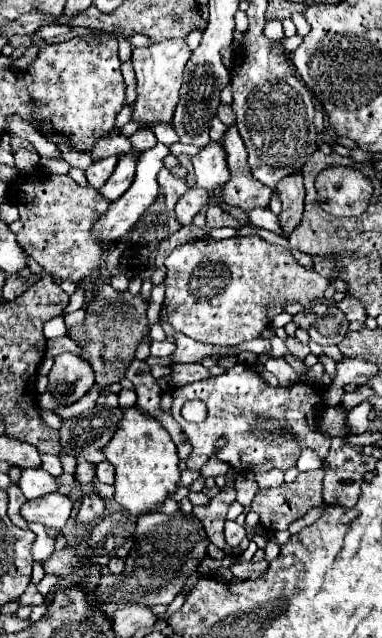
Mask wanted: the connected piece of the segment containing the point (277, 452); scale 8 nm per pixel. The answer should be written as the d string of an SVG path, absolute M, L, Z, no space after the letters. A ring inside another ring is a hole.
M233 366L231 370L219 374L219 376L211 376L207 380L201 380L201 382L191 382L187 386L179 386L173 390L173 408L171 408L171 416L175 418L175 422L183 428L189 444L191 444L191 454L187 456L185 464L187 468L191 470L199 470L213 454L231 464L237 472L243 472L259 462L265 462L265 460L273 460L275 462L275 468L279 470L287 470L291 466L295 466L297 458L299 458L299 452L301 452L301 444L305 442L305 446L313 448L321 458L327 456L327 450L329 450L329 438L325 438L323 434L319 434L317 430L317 418L315 414L319 412L321 408L321 394L323 390L315 384L303 384L303 382L297 382L293 384L291 388L273 388L269 384L263 382L263 378L259 376L259 372L247 368L247 366ZM189 400L201 400L207 404L207 418L199 424L189 424L183 420L181 416L181 406ZM225 438L225 446L223 448L217 448L217 442Z

